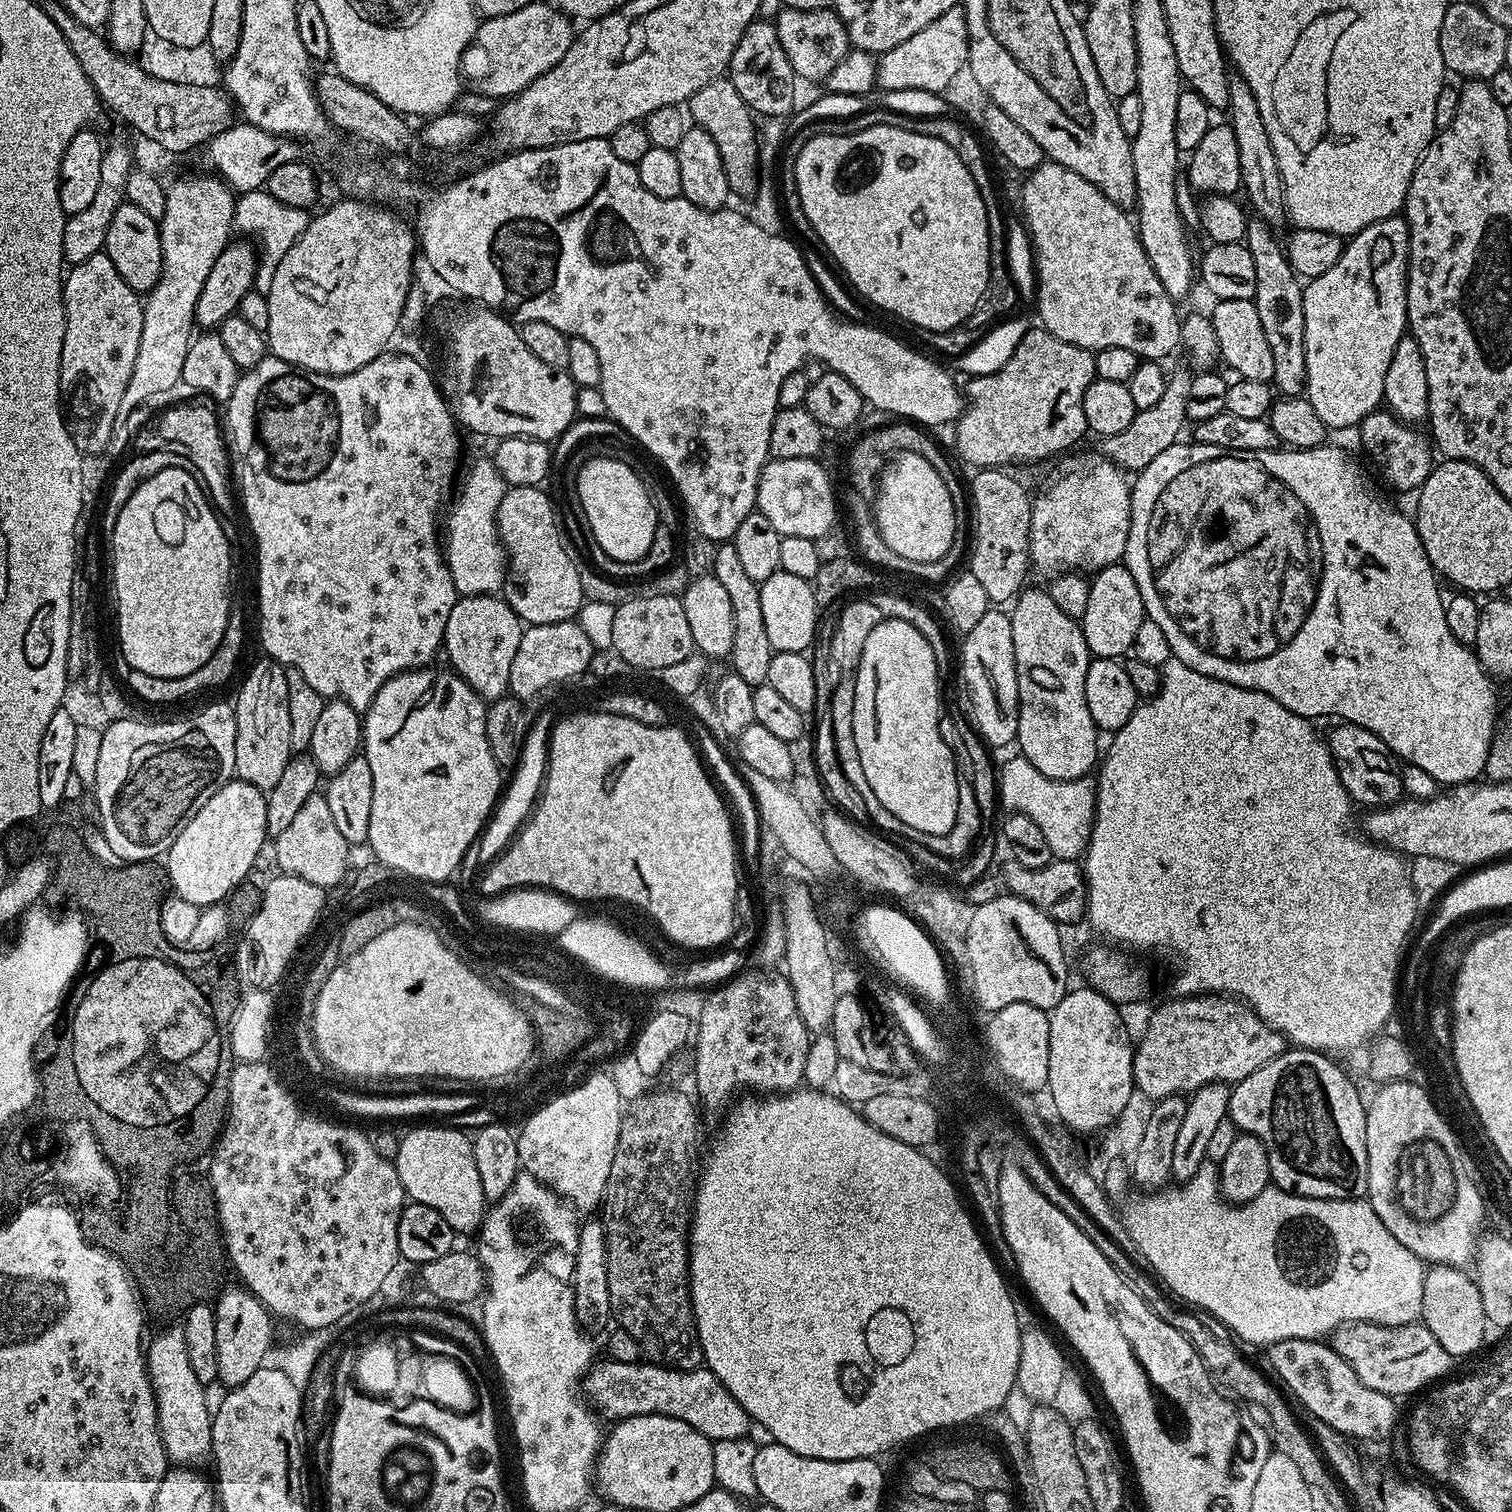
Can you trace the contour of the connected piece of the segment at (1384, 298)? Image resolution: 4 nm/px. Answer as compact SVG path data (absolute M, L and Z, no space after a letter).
M1403 215L1388 216L1384 220L1374 222L1366 226L1355 236L1351 237L1344 245L1344 252L1326 270L1326 274L1313 276L1307 281L1304 291L1305 308L1305 378L1306 398L1314 406L1314 414L1322 418L1325 429L1352 428L1355 429L1366 417L1381 407L1384 398L1384 383L1386 382L1386 370L1390 366L1390 358L1394 358L1394 346L1406 334L1408 328L1408 222Z

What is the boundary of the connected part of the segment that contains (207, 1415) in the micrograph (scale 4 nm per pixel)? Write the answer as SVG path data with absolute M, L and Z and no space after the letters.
M183 1327L168 1328L151 1337L146 1348L148 1377L156 1395L160 1437L169 1461L176 1466L196 1466L199 1460L207 1461L212 1454L213 1409L208 1408L206 1385L198 1382L194 1366L190 1366L190 1354Z

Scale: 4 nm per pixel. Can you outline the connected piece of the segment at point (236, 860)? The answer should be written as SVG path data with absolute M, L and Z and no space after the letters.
M239 778L229 780L194 818L178 834L174 846L166 853L166 871L171 891L175 895L181 896L186 902L192 902L199 906L219 905L223 896L228 896L248 874L253 871L255 859L262 852L264 840L268 836L266 826L266 806L268 797L265 789L254 786L250 782Z

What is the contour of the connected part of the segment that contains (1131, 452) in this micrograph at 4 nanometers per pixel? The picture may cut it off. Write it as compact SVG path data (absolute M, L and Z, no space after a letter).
M1176 368L1170 372L1166 390L1162 390L1162 398L1158 398L1154 406L1139 409L1134 422L1130 422L1130 426L1126 426L1122 434L1114 434L1103 441L1103 455L1129 473L1139 474L1150 462L1154 462L1154 458L1158 458L1158 454L1162 454L1162 450L1181 439L1180 431L1188 420L1186 398L1190 394L1190 382L1193 378L1193 373L1185 368Z

